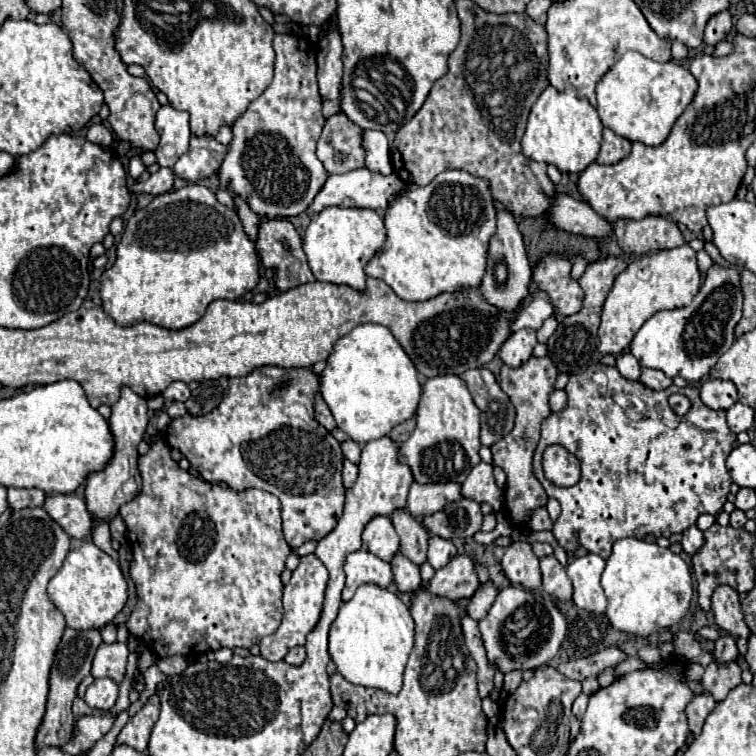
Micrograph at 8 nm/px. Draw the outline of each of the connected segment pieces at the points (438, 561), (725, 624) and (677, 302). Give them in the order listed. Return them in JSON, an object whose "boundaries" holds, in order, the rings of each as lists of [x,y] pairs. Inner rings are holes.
{"boundaries":[[[[430,536],[430,542],[428,542],[428,564],[434,570],[444,568],[456,554],[458,554],[456,546],[450,540],[444,540],[444,538],[438,538],[438,536]]],[[[722,584],[714,590],[714,594],[712,594],[712,612],[714,612],[716,624],[722,630],[726,630],[734,636],[742,636],[742,638],[750,636],[750,630],[744,622],[742,610],[740,610],[740,596],[734,588]]],[[[684,244],[670,250],[658,250],[656,254],[644,254],[628,264],[614,280],[614,286],[602,308],[602,320],[598,328],[598,350],[604,354],[620,354],[626,350],[640,330],[640,326],[660,310],[682,308],[692,302],[702,284],[702,274],[696,262],[696,252]]]]}

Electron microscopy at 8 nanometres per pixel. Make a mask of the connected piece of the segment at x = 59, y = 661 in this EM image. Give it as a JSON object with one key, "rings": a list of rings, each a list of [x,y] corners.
{"rings":[[[64,630],[64,636],[60,640],[52,672],[50,672],[50,694],[48,694],[48,704],[46,704],[46,716],[38,728],[36,734],[36,746],[62,746],[70,740],[72,730],[74,730],[74,714],[72,714],[72,700],[76,698],[76,688],[82,682],[86,674],[90,674],[92,658],[102,644],[100,630]]]}

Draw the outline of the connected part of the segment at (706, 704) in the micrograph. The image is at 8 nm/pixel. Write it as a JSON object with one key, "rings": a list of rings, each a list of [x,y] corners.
{"rings":[[[700,694],[688,704],[686,714],[688,714],[688,724],[692,730],[692,736],[698,736],[702,732],[704,720],[710,714],[710,710],[714,710],[714,706],[716,706],[716,702],[712,700],[710,694]]]}

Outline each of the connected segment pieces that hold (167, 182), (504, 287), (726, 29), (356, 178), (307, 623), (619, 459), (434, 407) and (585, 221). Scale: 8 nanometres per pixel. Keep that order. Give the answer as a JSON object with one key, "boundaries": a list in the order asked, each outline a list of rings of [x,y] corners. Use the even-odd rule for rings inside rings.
{"boundaries":[[[[160,168],[156,174],[152,174],[146,182],[138,180],[132,184],[130,192],[132,194],[162,194],[162,192],[168,192],[172,190],[172,184],[174,184],[174,172],[170,168]]],[[[498,210],[496,232],[494,232],[494,238],[490,238],[488,242],[488,262],[486,262],[486,274],[480,284],[480,292],[490,304],[504,308],[504,310],[516,310],[530,296],[530,290],[528,290],[530,274],[532,274],[532,268],[526,258],[526,250],[524,250],[518,224],[508,210]]],[[[718,12],[714,14],[708,24],[706,24],[706,32],[704,32],[704,44],[708,46],[716,46],[718,42],[726,40],[732,32],[732,22],[730,22],[730,12]]],[[[360,168],[360,170],[352,170],[348,174],[340,174],[340,176],[328,176],[326,184],[322,186],[322,190],[316,194],[314,202],[308,206],[308,216],[316,216],[322,208],[328,206],[348,206],[348,208],[386,208],[394,202],[394,192],[404,190],[404,182],[392,174],[392,176],[382,176],[376,172],[370,172],[368,168]]],[[[308,554],[308,556],[300,558],[300,564],[292,572],[292,578],[290,578],[288,586],[284,586],[282,624],[276,632],[262,638],[260,644],[258,644],[262,658],[266,658],[270,662],[280,662],[280,660],[284,660],[284,656],[288,654],[290,648],[306,644],[306,636],[310,634],[310,630],[314,630],[318,626],[318,618],[322,616],[322,602],[324,602],[326,586],[328,586],[326,566],[314,554]]],[[[598,364],[590,366],[582,374],[572,374],[564,390],[568,394],[568,404],[562,412],[554,412],[542,422],[542,438],[536,446],[532,466],[534,476],[542,482],[546,494],[550,498],[556,498],[562,506],[562,514],[554,522],[552,534],[566,552],[574,552],[582,546],[588,552],[608,558],[612,552],[612,544],[620,538],[644,538],[646,534],[668,538],[674,532],[684,532],[694,526],[698,516],[716,516],[722,510],[732,486],[732,478],[726,470],[726,458],[732,452],[736,434],[728,430],[724,410],[714,412],[712,408],[702,404],[696,386],[678,388],[672,384],[666,390],[650,390],[648,386],[642,386],[642,382],[626,380],[614,366]],[[674,392],[684,394],[692,400],[692,408],[686,416],[676,416],[670,410],[668,396]],[[612,396],[638,396],[642,404],[632,406],[628,402],[626,406],[622,406]],[[552,444],[564,446],[580,460],[582,478],[578,484],[560,488],[544,478],[542,452]]],[[[444,374],[428,378],[422,386],[416,428],[400,446],[400,462],[412,468],[414,480],[428,482],[458,482],[462,484],[468,472],[480,462],[480,410],[474,404],[466,382],[460,376]]],[[[560,194],[556,204],[552,206],[548,220],[552,220],[558,228],[582,236],[592,236],[592,238],[610,238],[614,236],[612,224],[596,214],[586,202],[574,200],[572,196]]]]}

